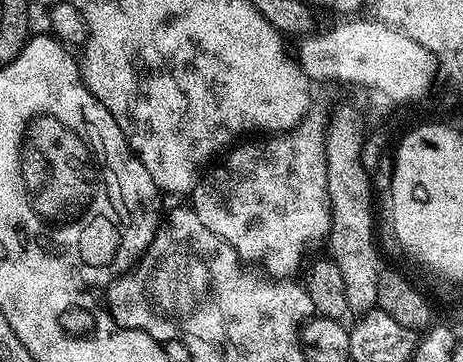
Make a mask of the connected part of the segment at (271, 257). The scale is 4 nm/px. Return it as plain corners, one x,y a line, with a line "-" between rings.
301,122
289,131
257,138
260,139
257,143
241,142
233,146
223,156
224,163
218,164
213,171
205,170
190,192
190,206
198,213
198,221
202,221
210,233
222,237
241,261
248,265
261,263
265,267
263,270
277,281
287,280
295,276
292,274
296,270
301,270
304,254
327,240
332,224
332,201
326,190
326,131
323,126
308,122

